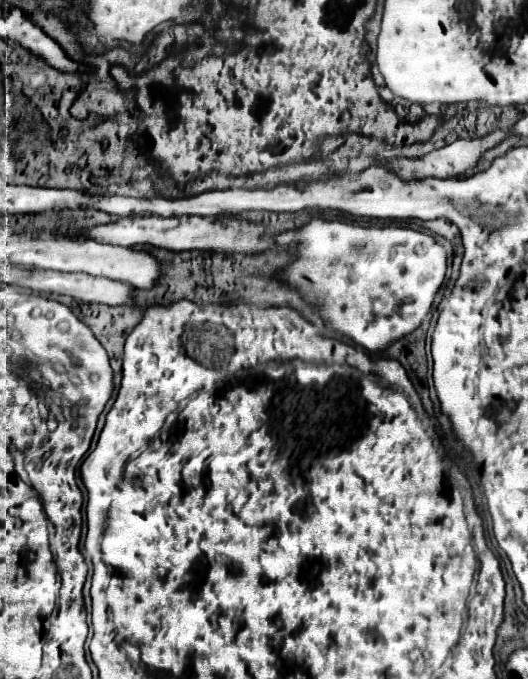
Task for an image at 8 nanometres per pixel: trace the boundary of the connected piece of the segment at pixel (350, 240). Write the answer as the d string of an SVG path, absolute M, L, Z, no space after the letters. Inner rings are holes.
M312 219L302 229L276 237L280 247L296 245L298 259L282 271L282 279L298 289L310 303L318 303L326 327L354 339L368 351L382 351L392 341L410 335L426 317L446 273L446 251L430 235L403 226L365 227L340 221ZM308 283L304 289L302 285Z

